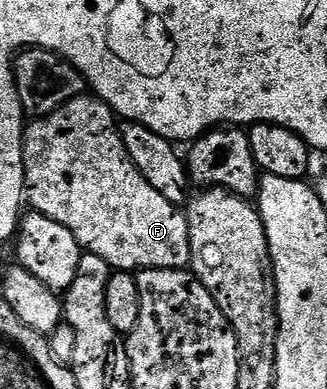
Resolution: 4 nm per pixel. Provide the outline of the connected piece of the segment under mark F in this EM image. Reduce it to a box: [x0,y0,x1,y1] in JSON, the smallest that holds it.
[22,96,190,271]

